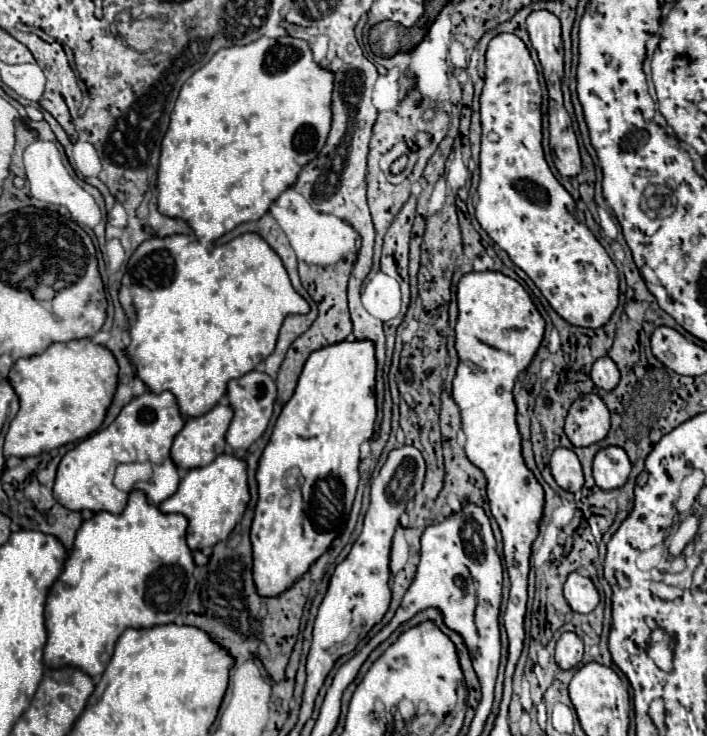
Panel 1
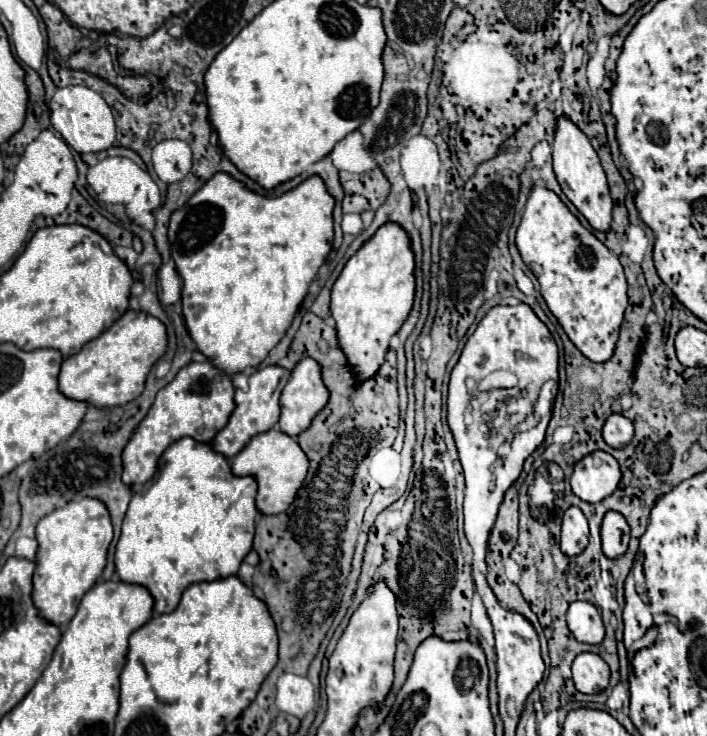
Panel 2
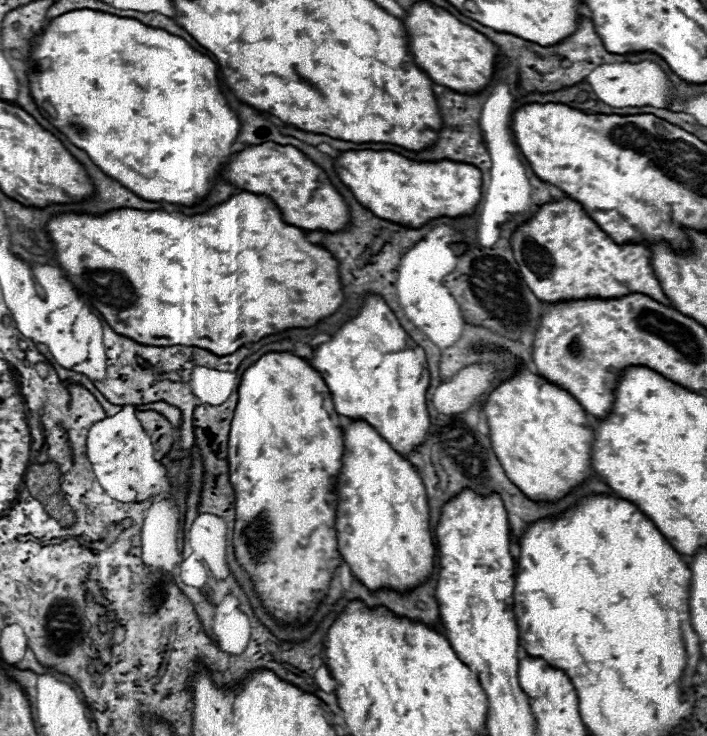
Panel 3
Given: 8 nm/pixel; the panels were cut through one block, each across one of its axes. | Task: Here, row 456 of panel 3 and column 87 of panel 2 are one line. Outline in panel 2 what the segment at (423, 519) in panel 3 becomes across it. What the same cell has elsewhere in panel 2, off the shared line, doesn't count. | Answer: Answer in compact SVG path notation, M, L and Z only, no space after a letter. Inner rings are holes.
M128 310L106 332L90 340L78 354L62 360L58 374L58 390L78 402L88 402L96 408L124 406L142 394L146 376L154 362L166 352L168 336L164 324L146 314Z

